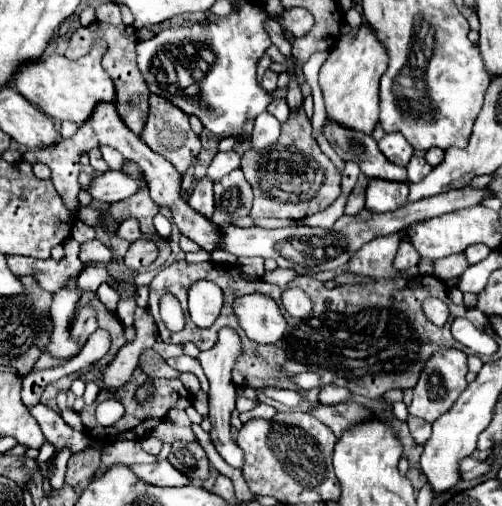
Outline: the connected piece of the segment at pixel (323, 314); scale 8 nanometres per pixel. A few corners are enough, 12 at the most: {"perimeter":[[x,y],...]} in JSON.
{"perimeter":[[435,276],[287,286],[313,300],[287,318],[285,376],[377,400],[413,388],[437,346],[469,348],[427,322]]}

